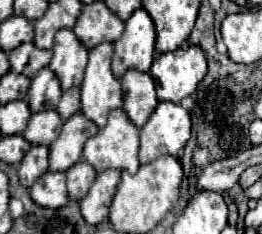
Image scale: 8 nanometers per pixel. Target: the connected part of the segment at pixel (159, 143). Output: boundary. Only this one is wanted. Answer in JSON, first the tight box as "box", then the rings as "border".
{"box":[140,100,192,162],"border":[[[162,100],[140,130],[140,162],[152,162],[160,154],[180,156],[192,134],[192,118],[176,102]]]}

